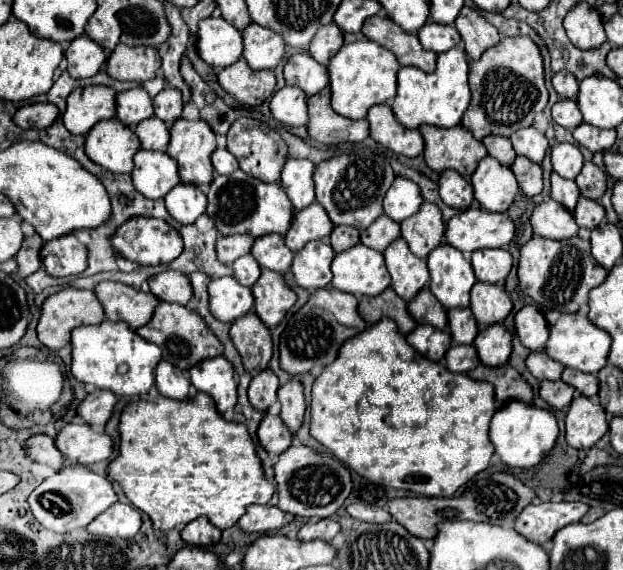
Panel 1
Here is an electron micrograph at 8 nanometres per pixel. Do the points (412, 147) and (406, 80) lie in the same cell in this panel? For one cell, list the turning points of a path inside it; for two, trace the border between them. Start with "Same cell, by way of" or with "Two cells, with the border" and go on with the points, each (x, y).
Two cells, with the border (389, 103), (389, 106), (392, 110), (392, 115), (395, 116), (396, 121), (398, 123), (401, 123), (405, 128), (408, 128), (409, 130), (418, 129)

